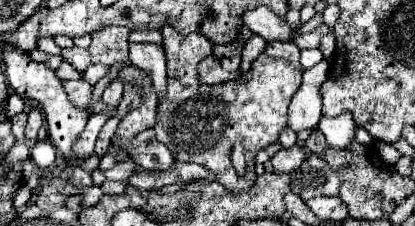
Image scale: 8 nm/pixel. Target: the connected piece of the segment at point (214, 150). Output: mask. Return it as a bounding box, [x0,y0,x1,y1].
[155,26,301,192]

